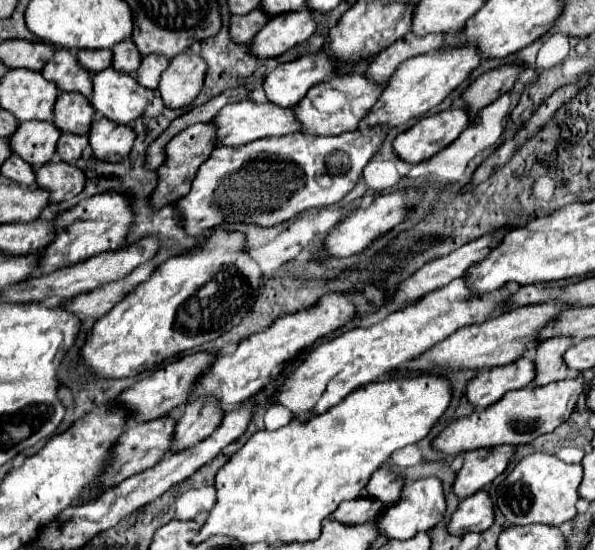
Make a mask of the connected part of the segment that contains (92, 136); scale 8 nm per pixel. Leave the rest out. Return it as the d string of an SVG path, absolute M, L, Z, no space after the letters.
M107 118L93 122L87 136L95 158L103 162L121 162L135 142L135 132L129 126L109 122Z

